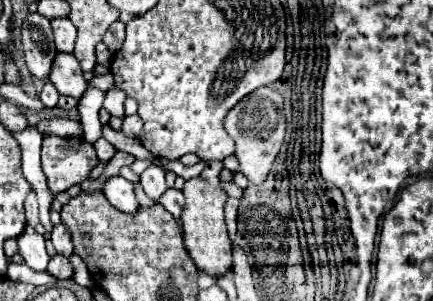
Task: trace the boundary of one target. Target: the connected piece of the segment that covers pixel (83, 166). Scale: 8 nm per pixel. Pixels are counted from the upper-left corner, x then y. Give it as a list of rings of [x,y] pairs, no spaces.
[[[46,137],[42,143],[42,171],[52,195],[86,181],[98,163],[94,145],[84,137]]]

